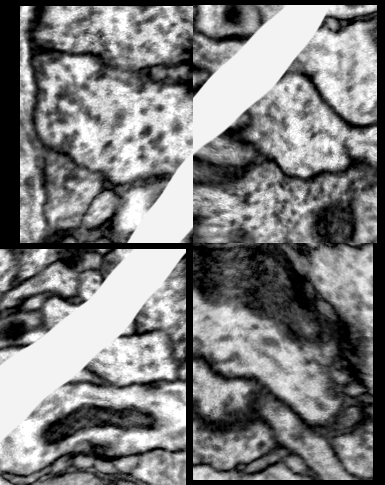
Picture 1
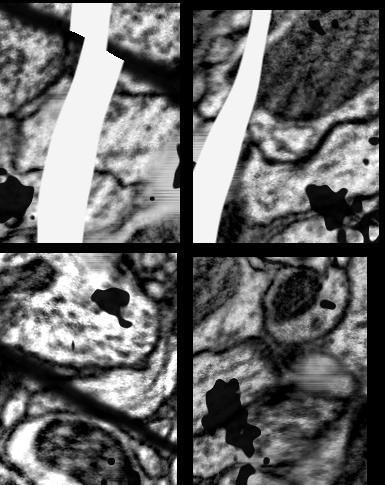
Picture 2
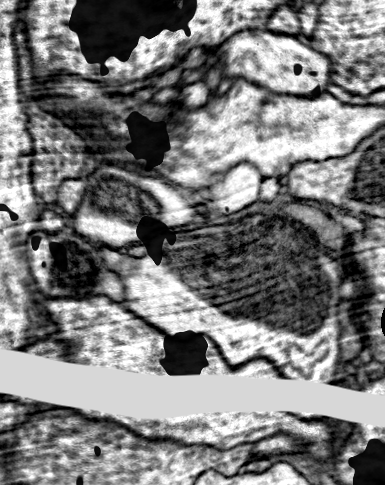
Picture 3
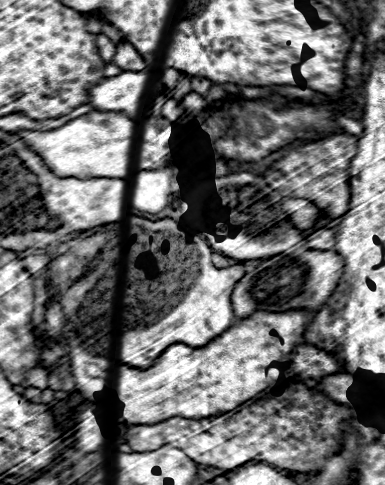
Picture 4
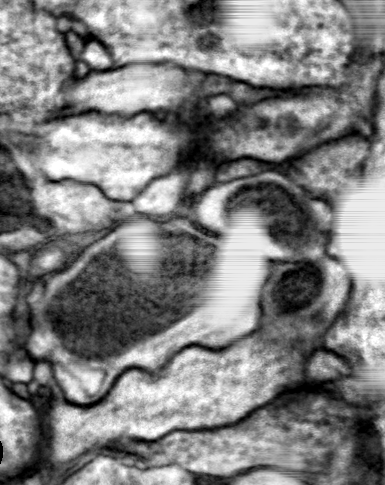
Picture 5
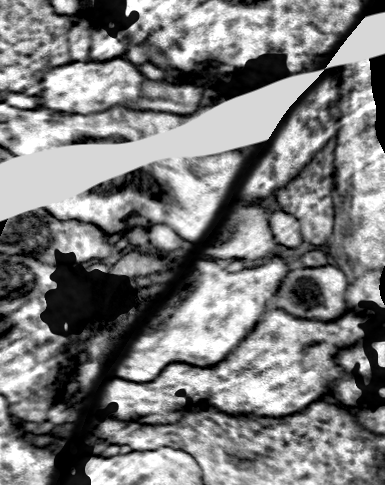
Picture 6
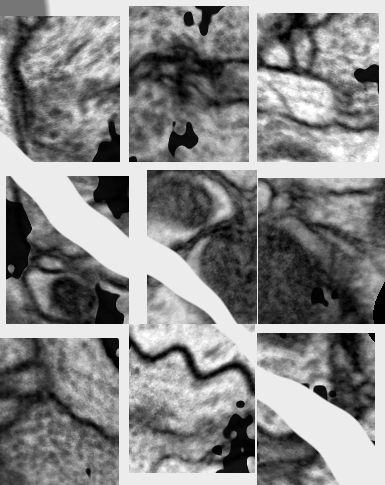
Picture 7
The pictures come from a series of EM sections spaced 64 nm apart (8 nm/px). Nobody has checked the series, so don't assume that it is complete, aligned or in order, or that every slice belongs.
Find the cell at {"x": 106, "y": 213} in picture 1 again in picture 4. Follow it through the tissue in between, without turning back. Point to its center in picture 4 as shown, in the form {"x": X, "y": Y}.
{"x": 301, "y": 211}

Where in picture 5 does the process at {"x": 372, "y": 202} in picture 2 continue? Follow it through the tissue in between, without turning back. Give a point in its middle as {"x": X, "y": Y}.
{"x": 141, "y": 449}

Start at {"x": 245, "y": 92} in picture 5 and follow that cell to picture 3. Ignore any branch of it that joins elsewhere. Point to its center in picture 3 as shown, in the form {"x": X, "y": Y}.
{"x": 172, "y": 76}

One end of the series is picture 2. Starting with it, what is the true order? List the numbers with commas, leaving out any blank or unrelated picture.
2, 5, 4, 3, 7, 6, 1

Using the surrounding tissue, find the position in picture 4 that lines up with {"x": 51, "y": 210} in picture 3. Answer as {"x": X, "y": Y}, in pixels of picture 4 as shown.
{"x": 320, "y": 229}

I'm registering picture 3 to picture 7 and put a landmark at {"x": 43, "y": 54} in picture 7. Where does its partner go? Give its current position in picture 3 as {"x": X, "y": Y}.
{"x": 52, "y": 13}

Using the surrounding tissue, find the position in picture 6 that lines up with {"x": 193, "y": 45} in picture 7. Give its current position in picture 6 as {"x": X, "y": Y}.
{"x": 194, "y": 57}

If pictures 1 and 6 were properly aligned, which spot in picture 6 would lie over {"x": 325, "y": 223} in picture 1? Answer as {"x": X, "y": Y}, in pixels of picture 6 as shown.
{"x": 252, "y": 457}

